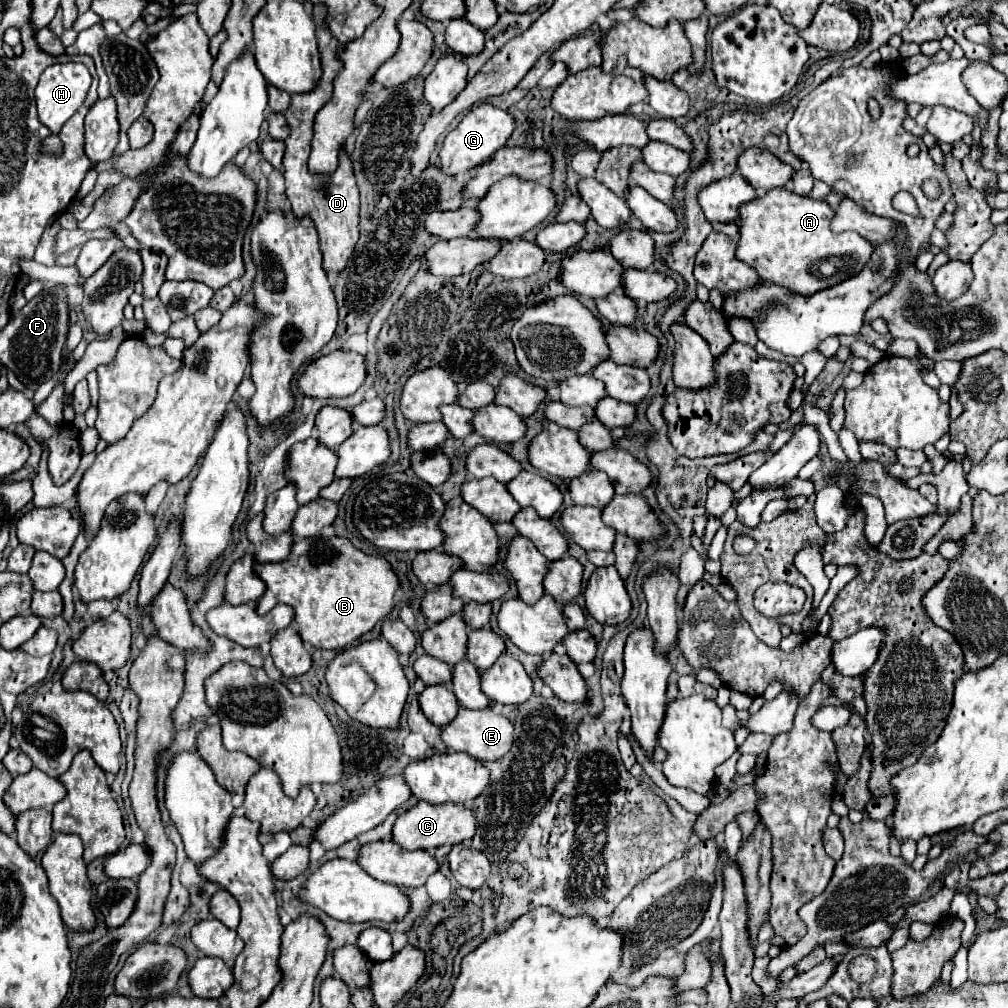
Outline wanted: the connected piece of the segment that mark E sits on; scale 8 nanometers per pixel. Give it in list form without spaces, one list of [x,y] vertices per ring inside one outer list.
[[[460,708],[458,716],[442,728],[442,740],[450,750],[456,752],[466,752],[472,758],[486,762],[486,760],[498,760],[504,754],[510,752],[512,744],[514,744],[514,726],[512,722],[502,716],[496,714],[494,710],[468,710],[468,708]]]

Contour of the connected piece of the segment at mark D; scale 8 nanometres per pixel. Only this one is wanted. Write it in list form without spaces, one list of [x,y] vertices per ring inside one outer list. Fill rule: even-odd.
[[[322,6],[314,8],[314,22],[316,22],[316,36],[320,44],[320,54],[322,54],[322,80],[316,86],[312,94],[296,94],[292,98],[290,108],[286,110],[286,120],[290,124],[290,138],[284,142],[286,144],[286,154],[284,154],[284,178],[286,178],[286,196],[292,204],[292,214],[294,218],[304,218],[310,216],[312,222],[316,224],[318,238],[320,238],[320,250],[322,250],[322,262],[326,272],[342,272],[354,252],[354,246],[358,242],[358,188],[356,188],[356,178],[352,174],[352,164],[350,156],[342,154],[338,170],[326,178],[318,178],[308,172],[308,156],[310,156],[310,140],[312,140],[312,122],[314,114],[318,108],[324,106],[324,102],[332,96],[332,80],[340,72],[342,62],[336,58],[336,48],[338,42],[330,36],[326,26],[322,24],[326,10]]]

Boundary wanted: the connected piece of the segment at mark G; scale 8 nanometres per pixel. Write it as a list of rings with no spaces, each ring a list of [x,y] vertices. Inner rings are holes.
[[[488,102],[476,104],[462,118],[462,122],[444,138],[444,144],[442,144],[442,150],[440,150],[442,172],[456,176],[460,172],[466,172],[466,170],[476,168],[478,164],[486,162],[486,160],[490,160],[494,156],[494,152],[508,142],[514,128],[516,128],[516,118],[508,110],[502,110],[502,108],[488,104]]]

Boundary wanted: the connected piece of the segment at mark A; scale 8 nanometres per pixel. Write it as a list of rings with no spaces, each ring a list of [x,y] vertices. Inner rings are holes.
[[[786,188],[770,190],[764,196],[740,206],[740,242],[736,256],[758,272],[764,282],[784,286],[796,294],[810,296],[860,274],[874,246],[860,234],[834,234],[830,222],[834,210],[824,200],[798,196]]]

